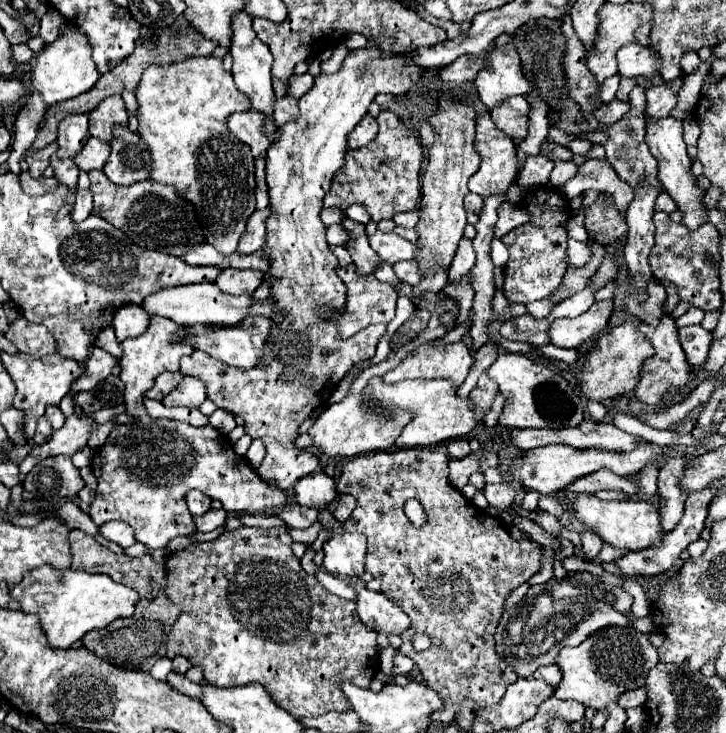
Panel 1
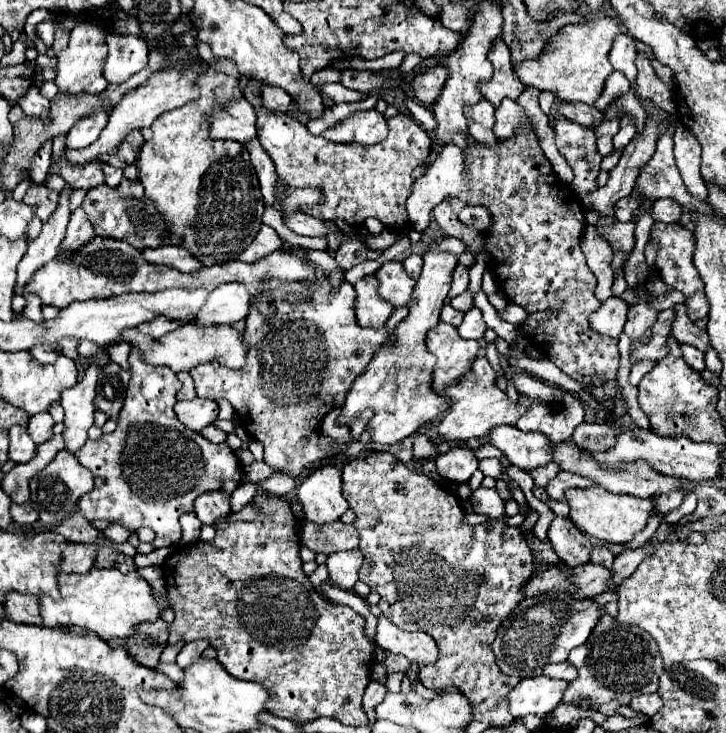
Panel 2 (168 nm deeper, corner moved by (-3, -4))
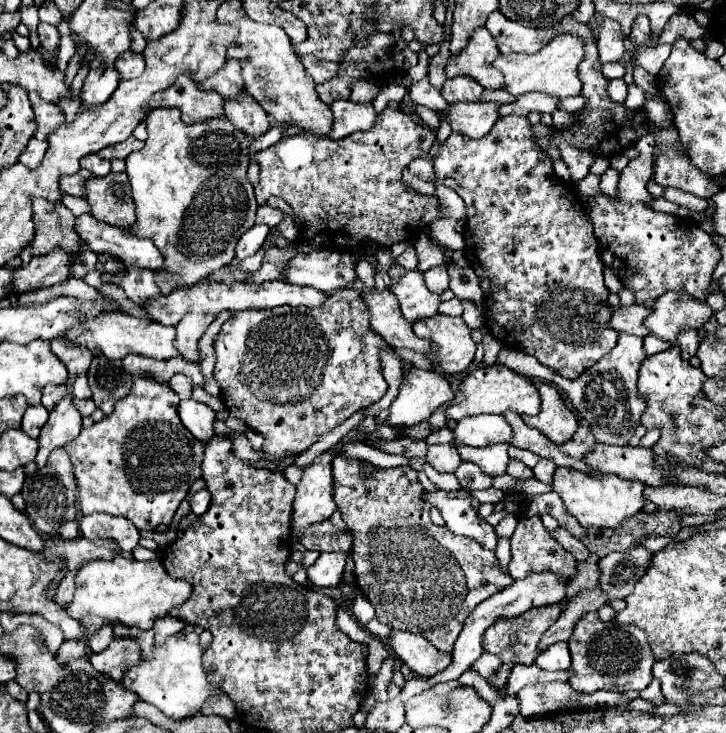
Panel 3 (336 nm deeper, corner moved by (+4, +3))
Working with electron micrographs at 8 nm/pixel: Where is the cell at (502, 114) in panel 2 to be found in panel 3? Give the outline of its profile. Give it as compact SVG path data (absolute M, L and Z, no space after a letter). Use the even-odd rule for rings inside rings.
M479 102L479 104L451 104L445 112L449 116L451 128L463 132L469 138L483 138L499 118L497 102Z

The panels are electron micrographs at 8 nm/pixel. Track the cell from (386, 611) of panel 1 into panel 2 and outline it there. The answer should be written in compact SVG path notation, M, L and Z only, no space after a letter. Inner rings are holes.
M384 615L378 617L376 645L390 653L404 655L416 665L434 665L438 661L438 647L430 635L426 635L424 631L416 631L416 633L400 631Z

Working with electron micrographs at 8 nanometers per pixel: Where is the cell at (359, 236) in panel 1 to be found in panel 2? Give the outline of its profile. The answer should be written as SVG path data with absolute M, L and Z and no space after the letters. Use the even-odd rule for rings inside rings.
M390 261L384 263L382 269L376 273L380 279L380 295L388 299L394 307L410 307L410 299L414 293L414 279L404 271L402 263Z

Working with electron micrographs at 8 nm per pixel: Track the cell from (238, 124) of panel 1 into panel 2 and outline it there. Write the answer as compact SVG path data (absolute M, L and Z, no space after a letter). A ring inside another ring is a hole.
M240 97L232 99L222 107L214 107L208 133L212 139L234 139L246 143L256 135L256 111L254 107Z

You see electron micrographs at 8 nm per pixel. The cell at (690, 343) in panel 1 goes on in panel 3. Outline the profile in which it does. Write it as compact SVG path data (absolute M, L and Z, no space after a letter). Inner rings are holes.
M681 332L679 334L679 348L681 348L681 358L683 360L691 360L697 352L697 346L699 346L699 332Z

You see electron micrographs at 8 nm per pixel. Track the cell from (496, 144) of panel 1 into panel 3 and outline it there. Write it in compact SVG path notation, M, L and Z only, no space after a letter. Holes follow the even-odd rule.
M457 76L445 82L445 86L441 88L443 98L449 104L457 104L457 102L481 102L481 94L483 94L483 86L475 84L475 80L467 80L467 76Z

